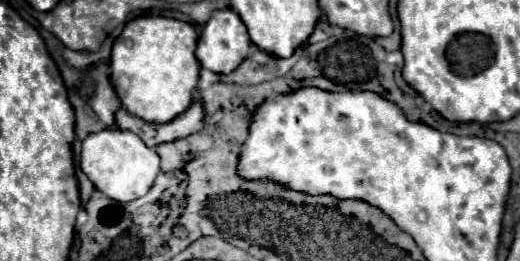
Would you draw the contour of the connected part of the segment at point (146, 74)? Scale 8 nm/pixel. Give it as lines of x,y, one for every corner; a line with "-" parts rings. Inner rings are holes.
164,16
130,20
112,46
112,86
122,106
146,122
164,124
192,104
200,62
194,56
198,34
192,24

